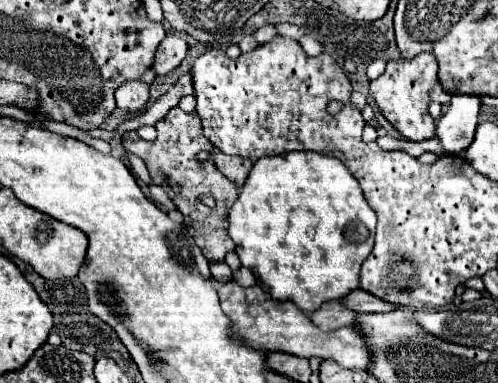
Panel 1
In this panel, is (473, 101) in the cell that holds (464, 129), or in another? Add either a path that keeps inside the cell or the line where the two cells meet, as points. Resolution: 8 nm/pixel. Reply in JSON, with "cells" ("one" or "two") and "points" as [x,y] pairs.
{"cells":"one","points":[[465,115]]}

